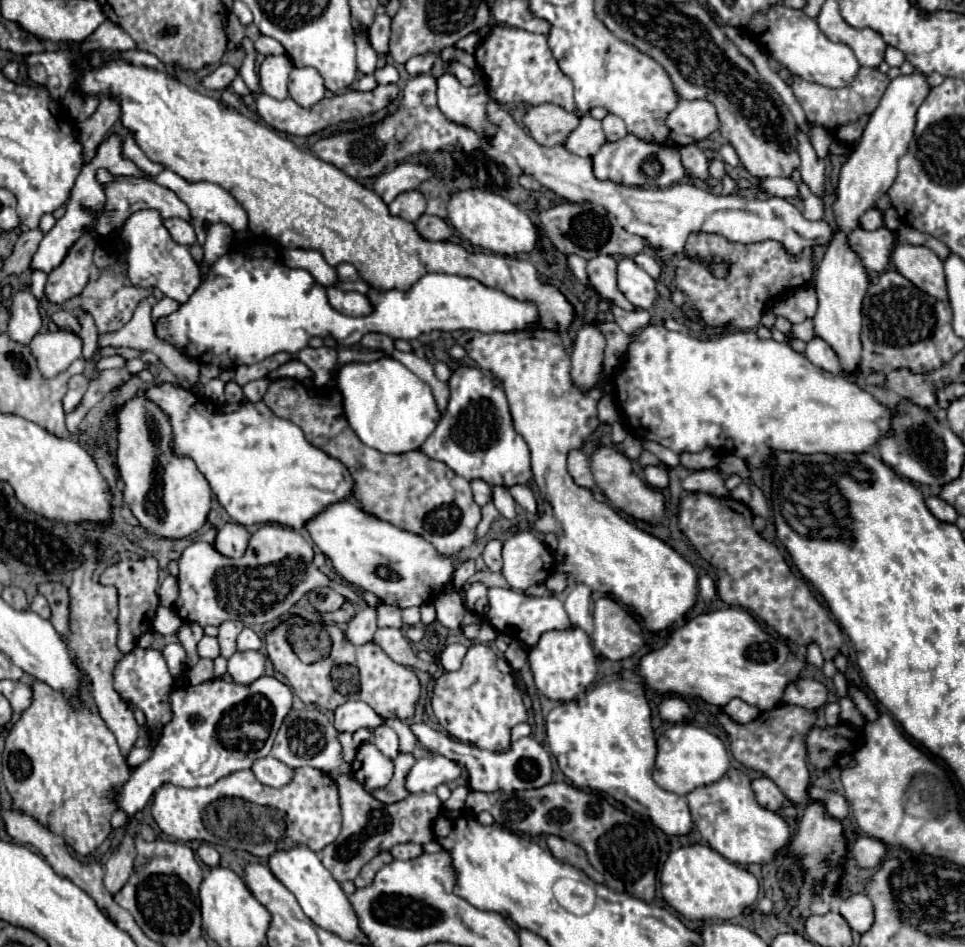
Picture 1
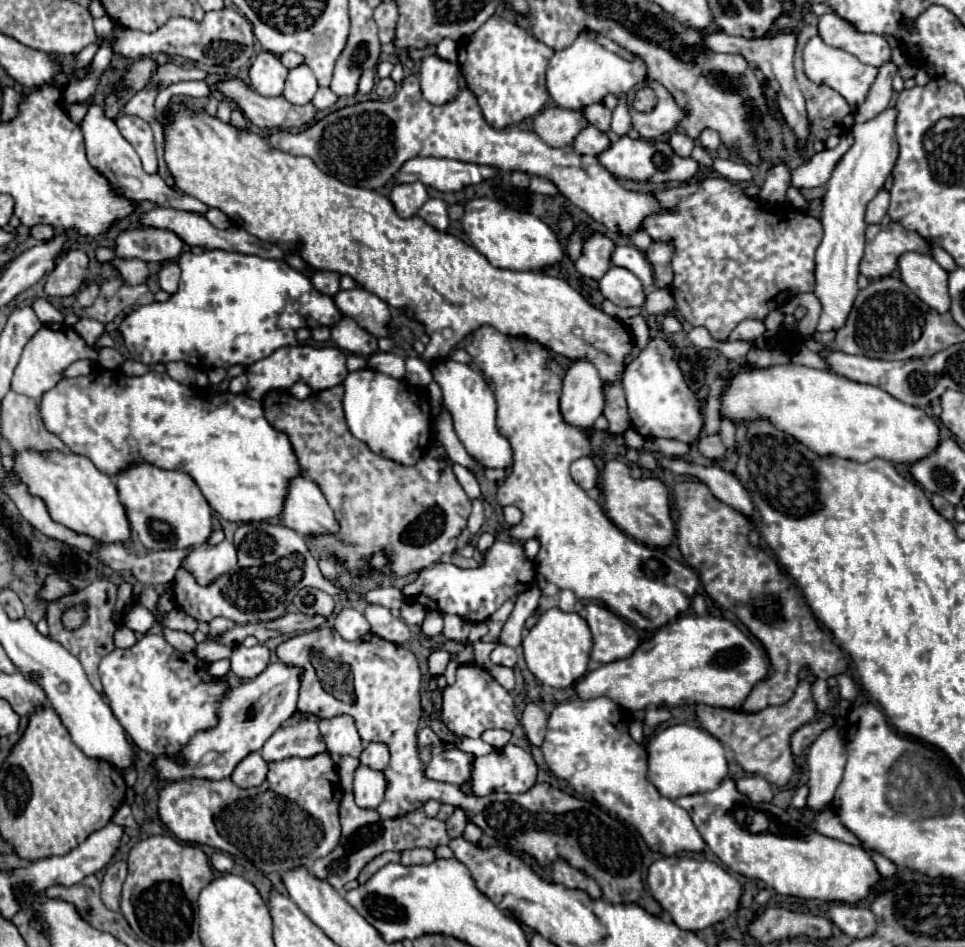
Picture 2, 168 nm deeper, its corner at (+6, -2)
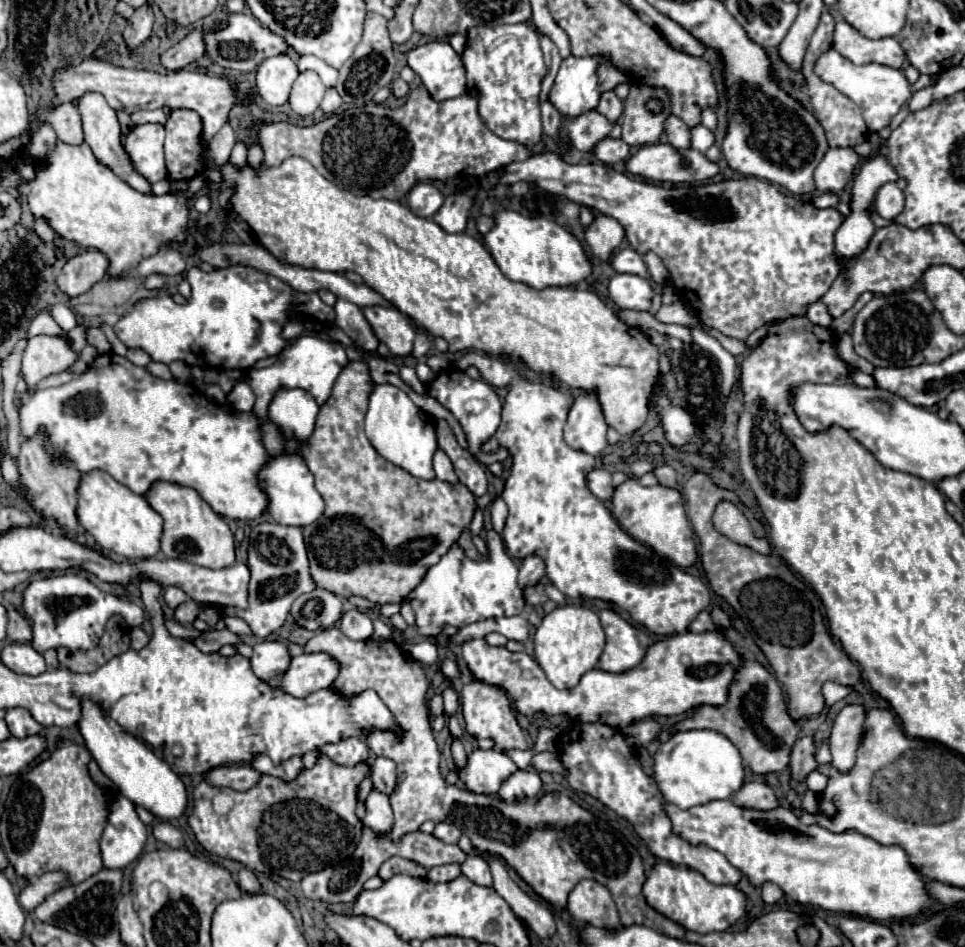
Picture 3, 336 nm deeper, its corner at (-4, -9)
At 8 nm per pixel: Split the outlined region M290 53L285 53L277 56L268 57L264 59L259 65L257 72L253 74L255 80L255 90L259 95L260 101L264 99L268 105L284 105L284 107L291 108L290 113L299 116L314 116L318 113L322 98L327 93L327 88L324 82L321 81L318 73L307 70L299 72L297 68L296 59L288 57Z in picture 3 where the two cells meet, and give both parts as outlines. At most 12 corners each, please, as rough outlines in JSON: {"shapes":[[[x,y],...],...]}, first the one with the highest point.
{"shapes":[[[285,53],[264,59],[253,74],[260,101],[288,106],[299,74]],[[299,72],[287,107],[304,117],[319,111],[327,88],[318,73]]]}

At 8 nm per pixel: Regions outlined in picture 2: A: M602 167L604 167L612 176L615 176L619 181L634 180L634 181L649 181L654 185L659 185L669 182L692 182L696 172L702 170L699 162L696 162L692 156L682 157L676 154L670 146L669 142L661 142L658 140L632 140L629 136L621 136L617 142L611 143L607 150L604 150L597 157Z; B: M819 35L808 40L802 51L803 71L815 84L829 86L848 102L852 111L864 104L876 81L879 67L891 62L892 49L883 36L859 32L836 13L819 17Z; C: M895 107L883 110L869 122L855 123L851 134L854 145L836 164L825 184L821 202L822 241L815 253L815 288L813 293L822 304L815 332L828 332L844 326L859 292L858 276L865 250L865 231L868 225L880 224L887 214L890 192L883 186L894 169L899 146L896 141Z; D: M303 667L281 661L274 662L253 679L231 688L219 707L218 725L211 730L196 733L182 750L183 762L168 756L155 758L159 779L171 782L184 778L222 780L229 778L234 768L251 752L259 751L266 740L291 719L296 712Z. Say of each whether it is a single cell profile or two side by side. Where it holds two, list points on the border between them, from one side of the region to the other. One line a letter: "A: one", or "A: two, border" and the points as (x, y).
A: one
B: two, border (819, 34), (829, 45), (845, 49), (853, 53), (864, 63), (878, 67)
C: two, border (883, 187), (865, 207), (864, 219), (869, 224)
D: one

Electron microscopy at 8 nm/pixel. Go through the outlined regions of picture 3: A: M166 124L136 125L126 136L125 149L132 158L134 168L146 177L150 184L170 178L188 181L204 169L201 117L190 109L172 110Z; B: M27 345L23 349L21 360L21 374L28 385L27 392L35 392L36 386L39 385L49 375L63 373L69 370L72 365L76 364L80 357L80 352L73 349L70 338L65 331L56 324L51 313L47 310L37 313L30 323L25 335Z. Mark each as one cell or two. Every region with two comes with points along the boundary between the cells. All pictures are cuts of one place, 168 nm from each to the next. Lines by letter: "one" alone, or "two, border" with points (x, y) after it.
A: two, border (164, 126), (164, 163), (169, 177)
B: two, border (65, 335), (44, 333), (32, 336), (27, 340)

